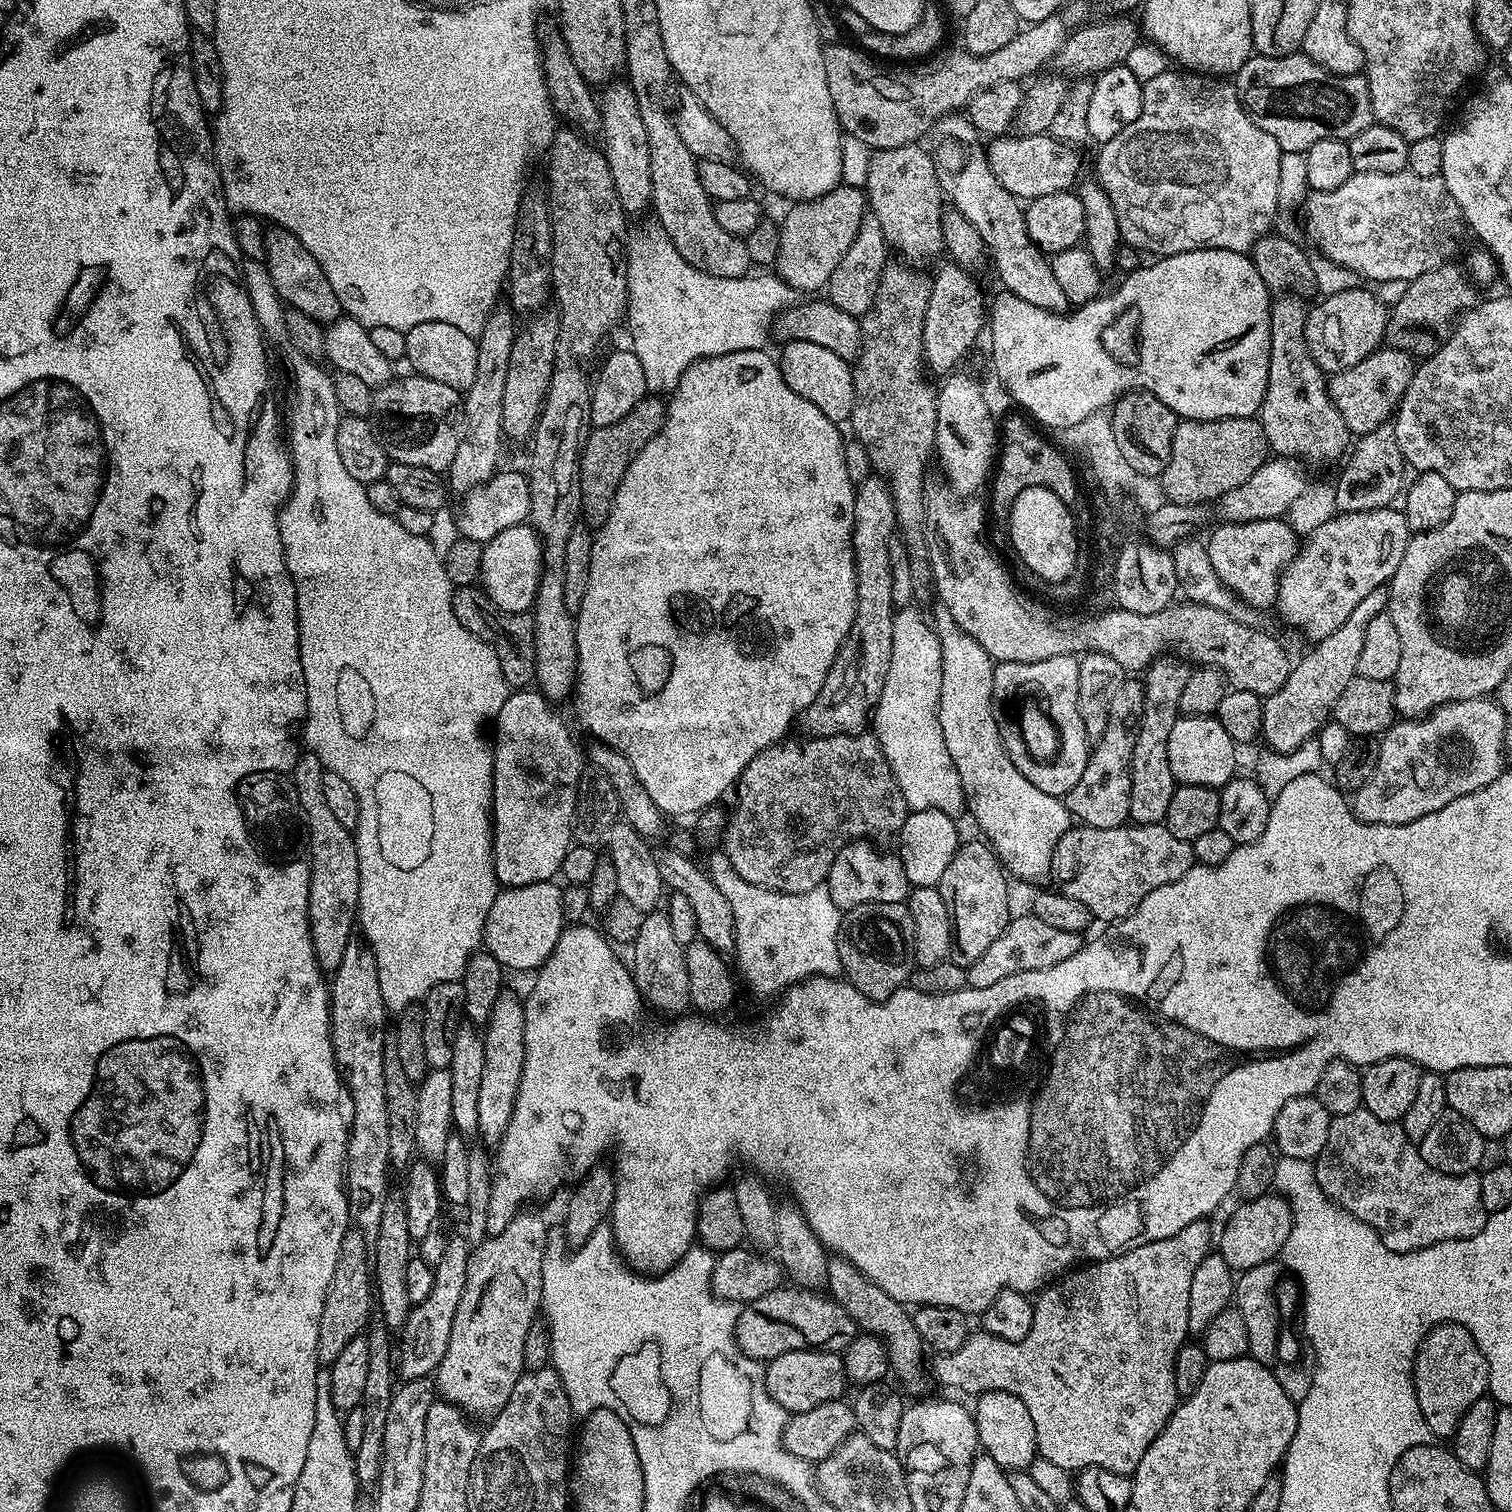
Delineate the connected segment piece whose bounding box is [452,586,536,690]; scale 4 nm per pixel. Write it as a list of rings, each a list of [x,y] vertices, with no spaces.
[[[483,587],[456,588],[452,593],[454,618],[470,630],[482,642],[486,642],[498,654],[504,681],[509,689],[520,690],[536,678],[536,655],[534,654],[534,622],[528,612],[504,612],[484,592]]]

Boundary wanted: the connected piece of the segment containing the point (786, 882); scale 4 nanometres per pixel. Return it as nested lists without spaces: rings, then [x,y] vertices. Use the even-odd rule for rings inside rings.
[[[871,731],[852,732],[849,736],[838,734],[837,736],[804,738],[801,744],[792,739],[788,738],[779,744],[770,745],[766,750],[762,750],[757,754],[746,766],[746,770],[742,773],[734,788],[734,793],[736,792],[736,809],[733,810],[732,816],[730,812],[730,823],[723,833],[725,836],[722,851],[725,858],[732,863],[732,867],[740,875],[747,878],[750,883],[757,884],[763,888],[777,888],[779,892],[802,894],[806,890],[821,887],[827,881],[828,871],[834,862],[834,858],[852,841],[881,842],[880,840],[888,840],[891,836],[893,839],[902,830],[902,822],[906,822],[910,809],[906,798],[902,798],[902,790],[898,790],[898,782],[882,754],[882,746],[877,742],[875,735]]]

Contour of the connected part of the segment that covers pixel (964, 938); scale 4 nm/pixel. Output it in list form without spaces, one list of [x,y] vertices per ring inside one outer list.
[[[980,838],[965,839],[942,874],[938,887],[952,919],[954,952],[965,965],[972,964],[1006,930],[1010,919],[1007,879],[1000,857]]]

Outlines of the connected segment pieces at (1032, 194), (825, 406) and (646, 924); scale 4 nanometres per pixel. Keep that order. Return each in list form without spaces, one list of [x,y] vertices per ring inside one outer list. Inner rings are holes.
[[[1005,134],[993,139],[986,148],[990,170],[994,170],[994,178],[998,178],[998,182],[1006,190],[1010,190],[1010,194],[1027,202],[1034,198],[1042,198],[1042,194],[1067,192],[1077,183],[1081,175],[1079,174],[1080,156],[1076,153],[1079,151],[1073,145],[1058,142],[1047,134],[1042,136],[1012,135]]]
[[[790,340],[783,345],[778,363],[782,378],[786,378],[786,386],[794,390],[794,394],[802,394],[806,402],[818,406],[830,422],[837,426],[851,421],[854,410],[854,382],[852,381],[853,365],[847,360],[838,358],[834,350],[826,350],[826,346],[818,346],[818,342],[802,342]]]
[[[653,910],[645,915],[642,930],[638,930],[636,943],[630,948],[632,952],[630,971],[642,996],[644,992],[645,998],[664,1012],[680,1014],[690,1004],[684,950],[685,945],[680,944],[678,938],[674,938],[674,926],[670,926],[670,918],[667,914],[660,910]]]

